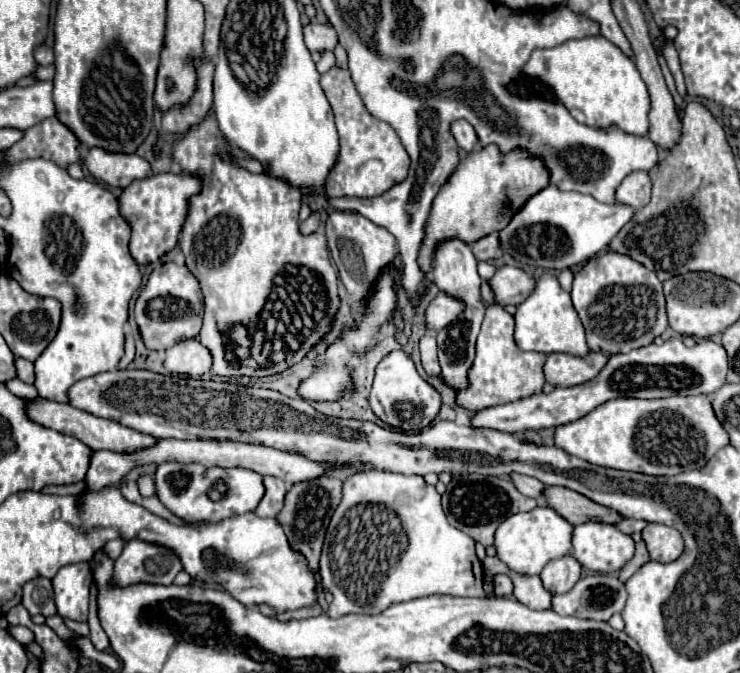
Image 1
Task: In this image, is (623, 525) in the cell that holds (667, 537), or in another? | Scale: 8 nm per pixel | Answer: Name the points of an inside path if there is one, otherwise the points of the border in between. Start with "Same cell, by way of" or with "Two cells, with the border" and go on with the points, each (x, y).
Two cells, with the border (641, 532), (647, 526), (647, 522)

